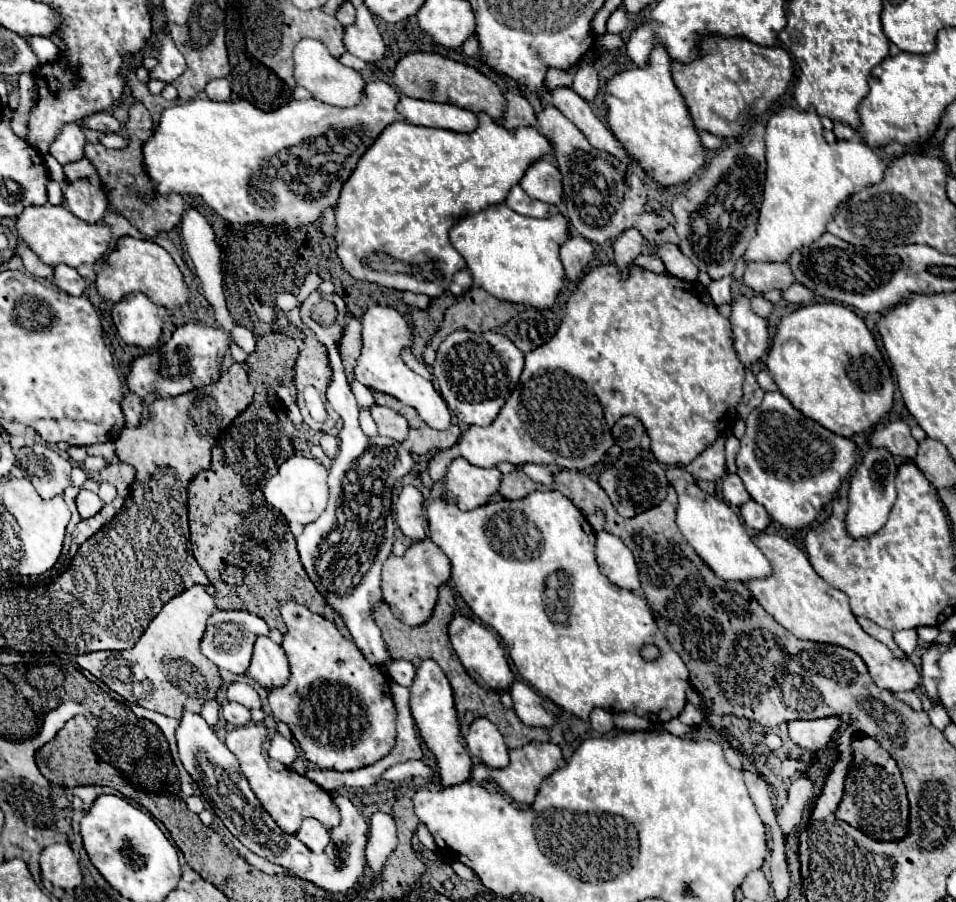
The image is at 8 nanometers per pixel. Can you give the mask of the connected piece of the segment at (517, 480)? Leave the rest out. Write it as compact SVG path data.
M512 471L508 475L502 475L498 495L506 497L506 499L522 499L522 497L526 497L528 493L532 493L536 489L544 489L544 485L534 483L522 471Z

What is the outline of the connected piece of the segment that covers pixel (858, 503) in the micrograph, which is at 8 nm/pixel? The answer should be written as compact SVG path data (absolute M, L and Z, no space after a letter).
M870 449L862 463L858 465L858 469L854 471L852 479L850 479L850 487L848 487L848 511L844 515L844 525L846 531L852 539L862 539L862 537L870 537L876 535L888 521L890 509L896 501L896 485L894 485L894 477L896 477L898 467L894 465L892 455L886 449Z

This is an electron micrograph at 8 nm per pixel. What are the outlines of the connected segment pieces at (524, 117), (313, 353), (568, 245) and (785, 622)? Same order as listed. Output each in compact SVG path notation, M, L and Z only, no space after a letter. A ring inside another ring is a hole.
M506 93L506 113L504 113L504 121L502 125L508 131L516 131L518 127L534 127L536 125L536 115L534 109L530 107L530 103L516 93Z
M312 331L302 333L304 333L304 347L294 367L294 383L298 389L296 403L302 411L306 411L302 391L308 385L314 385L324 395L328 383L332 381L332 367L328 367L328 351L324 351L324 345L316 339L316 335L312 335Z
M570 235L570 239L566 239L560 247L560 261L572 281L578 281L582 277L584 267L590 265L594 257L596 253L592 243L580 235Z
M756 533L752 539L756 547L770 561L772 575L768 579L750 579L746 587L752 591L756 601L782 627L786 627L798 639L832 643L832 645L842 645L846 649L852 649L864 659L872 675L872 681L882 689L896 693L896 691L914 691L918 687L920 675L916 667L910 663L910 659L894 657L892 651L884 643L870 637L856 623L856 617L852 615L850 605L848 605L848 597L836 587L832 587L830 583L826 583L824 579L820 579L820 575L816 575L804 551L800 551L796 545L792 545L790 541L774 533Z

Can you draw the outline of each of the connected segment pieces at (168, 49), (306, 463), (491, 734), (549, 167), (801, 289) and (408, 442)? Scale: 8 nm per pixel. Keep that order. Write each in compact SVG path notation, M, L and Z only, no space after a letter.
M170 35L164 39L164 45L160 49L158 55L158 65L150 71L152 79L160 79L164 83L172 83L176 77L180 77L186 71L186 61L184 55L176 49L174 41L170 39Z
M292 455L288 461L280 465L278 473L266 483L264 497L288 519L290 531L296 538L328 505L328 469L318 459Z
M476 717L470 723L464 739L470 755L482 759L486 765L496 769L502 769L508 765L508 747L504 743L502 733L490 719Z
M536 159L520 179L520 187L538 201L558 205L562 201L562 177L556 165L546 159Z
M790 285L788 289L782 291L782 297L788 301L788 303L810 303L812 301L812 291L808 291L804 285Z
M452 425L444 431L436 429L412 429L408 431L408 439L404 439L404 449L408 449L414 455L426 455L434 453L438 449L448 449L452 447L460 437L460 427Z

